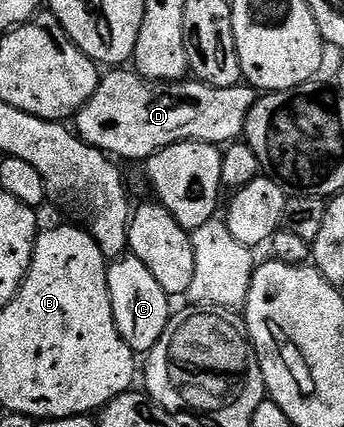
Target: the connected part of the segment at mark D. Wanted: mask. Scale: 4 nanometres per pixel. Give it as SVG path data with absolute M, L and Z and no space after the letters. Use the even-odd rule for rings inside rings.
M118 67L101 78L88 103L76 115L76 132L83 141L111 158L145 162L164 147L181 141L199 141L225 147L237 142L245 134L248 111L258 102L260 93L252 85L239 83L232 87L212 87L197 79L184 81L148 81L126 67Z

